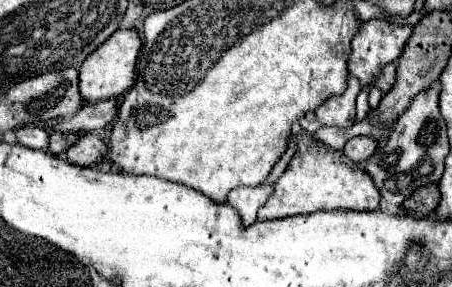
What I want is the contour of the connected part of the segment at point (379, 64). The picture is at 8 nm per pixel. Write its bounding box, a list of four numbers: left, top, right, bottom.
[348,19,414,89]

